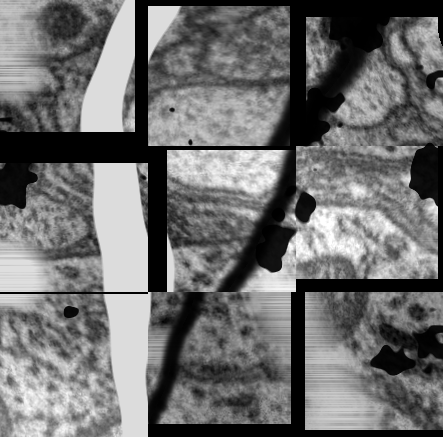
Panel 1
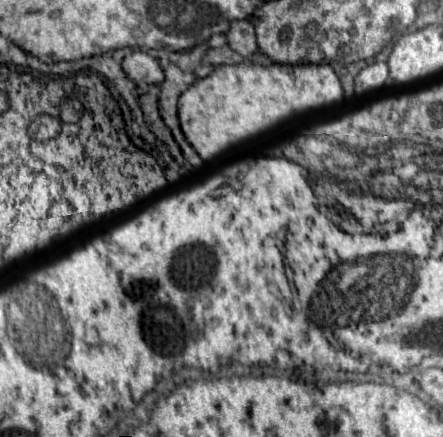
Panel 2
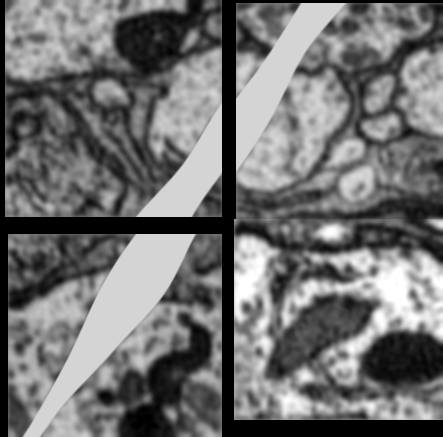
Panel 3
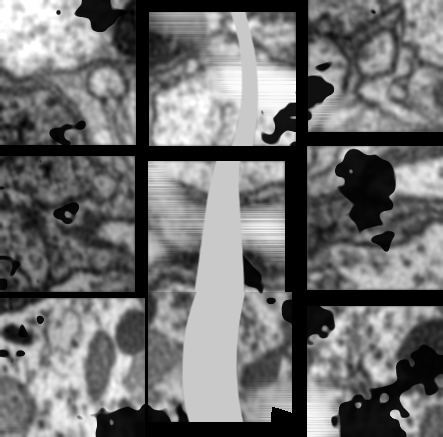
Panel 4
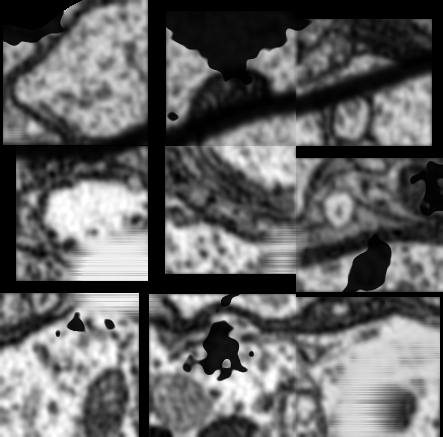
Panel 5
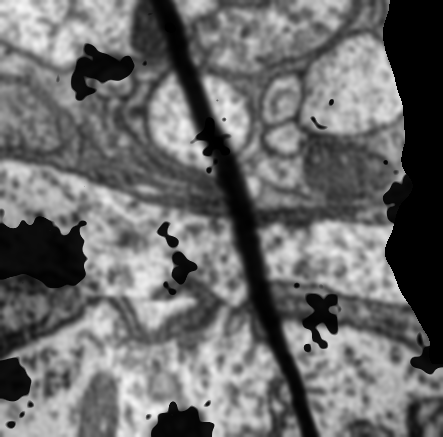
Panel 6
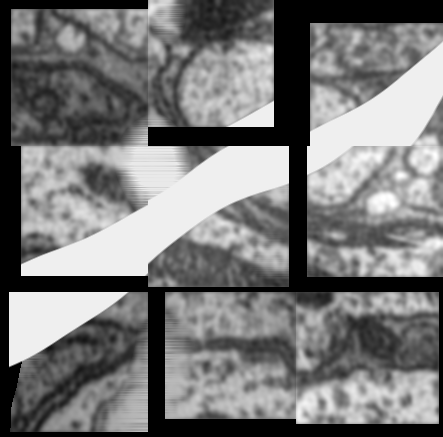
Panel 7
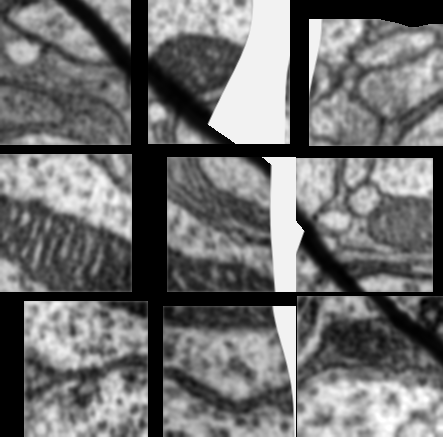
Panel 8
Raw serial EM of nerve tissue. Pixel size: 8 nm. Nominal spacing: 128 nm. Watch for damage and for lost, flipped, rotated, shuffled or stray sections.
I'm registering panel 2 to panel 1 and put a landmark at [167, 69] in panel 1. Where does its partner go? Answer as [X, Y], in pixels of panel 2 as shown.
[216, 44]

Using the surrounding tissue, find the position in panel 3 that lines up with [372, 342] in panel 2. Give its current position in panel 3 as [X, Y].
[348, 364]

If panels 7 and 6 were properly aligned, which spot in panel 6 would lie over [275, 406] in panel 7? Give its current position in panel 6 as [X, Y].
[215, 398]

